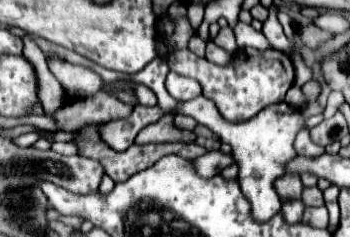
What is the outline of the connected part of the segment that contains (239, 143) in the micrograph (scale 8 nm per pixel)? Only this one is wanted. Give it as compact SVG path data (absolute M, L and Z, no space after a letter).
M35 39L37 45L46 54L53 52L59 55L61 58L78 65L86 65L88 69L92 69L94 73L98 73L106 83L116 83L116 81L132 81L132 83L142 83L146 87L150 87L156 97L158 97L158 105L162 109L178 109L178 113L182 115L190 115L194 117L200 125L206 125L214 135L220 137L222 143L228 143L232 147L232 157L234 161L238 163L240 167L240 173L238 173L238 181L240 181L240 187L242 187L242 193L250 199L250 205L252 205L252 211L254 211L254 219L258 221L268 221L274 213L280 211L282 203L280 203L280 197L274 189L274 181L282 175L286 175L286 165L296 157L296 149L294 149L294 139L296 135L302 131L302 129L312 129L314 125L318 125L322 121L322 117L304 117L300 113L300 109L288 105L288 103L276 103L276 105L270 105L266 109L262 109L258 113L258 117L252 117L250 121L240 121L240 123L230 123L226 121L216 105L206 99L206 97L196 97L192 101L186 101L186 103L180 103L180 101L174 101L168 93L166 93L165 79L169 72L169 67L164 59L156 59L154 63L150 63L146 69L142 69L140 73L136 75L122 75L122 73L116 73L116 71L108 71L108 69L102 69L100 65L94 65L92 61L86 61L86 57L80 57L76 52L65 49L54 43L46 41L44 39Z

